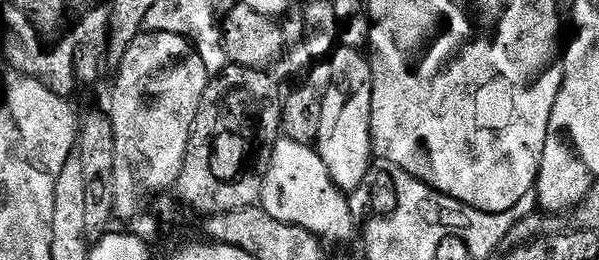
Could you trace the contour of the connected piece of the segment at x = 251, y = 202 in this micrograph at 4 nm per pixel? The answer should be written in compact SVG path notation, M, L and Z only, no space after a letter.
M226 64L224 71L210 80L195 115L183 171L175 186L176 196L182 206L190 205L197 213L212 215L251 208L260 202L265 168L269 166L273 149L282 136L283 92L281 93L280 87L269 76L265 71Z

